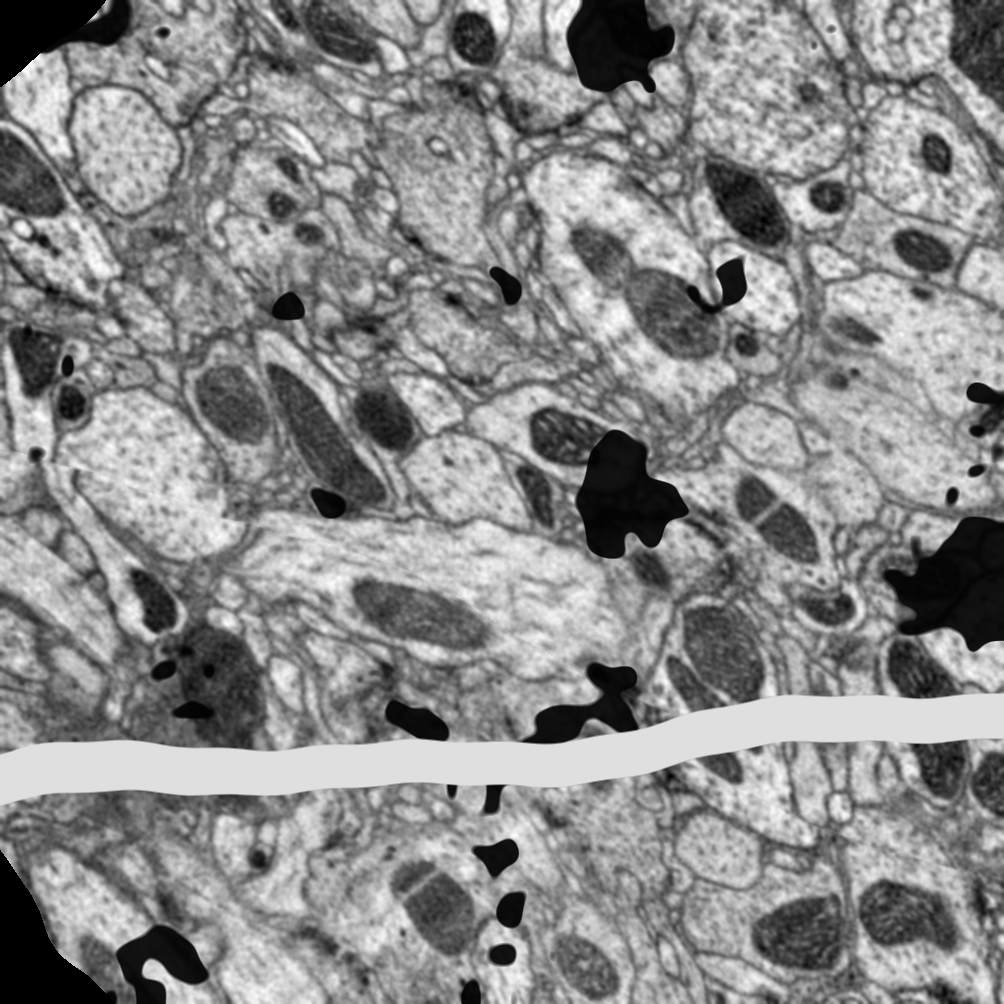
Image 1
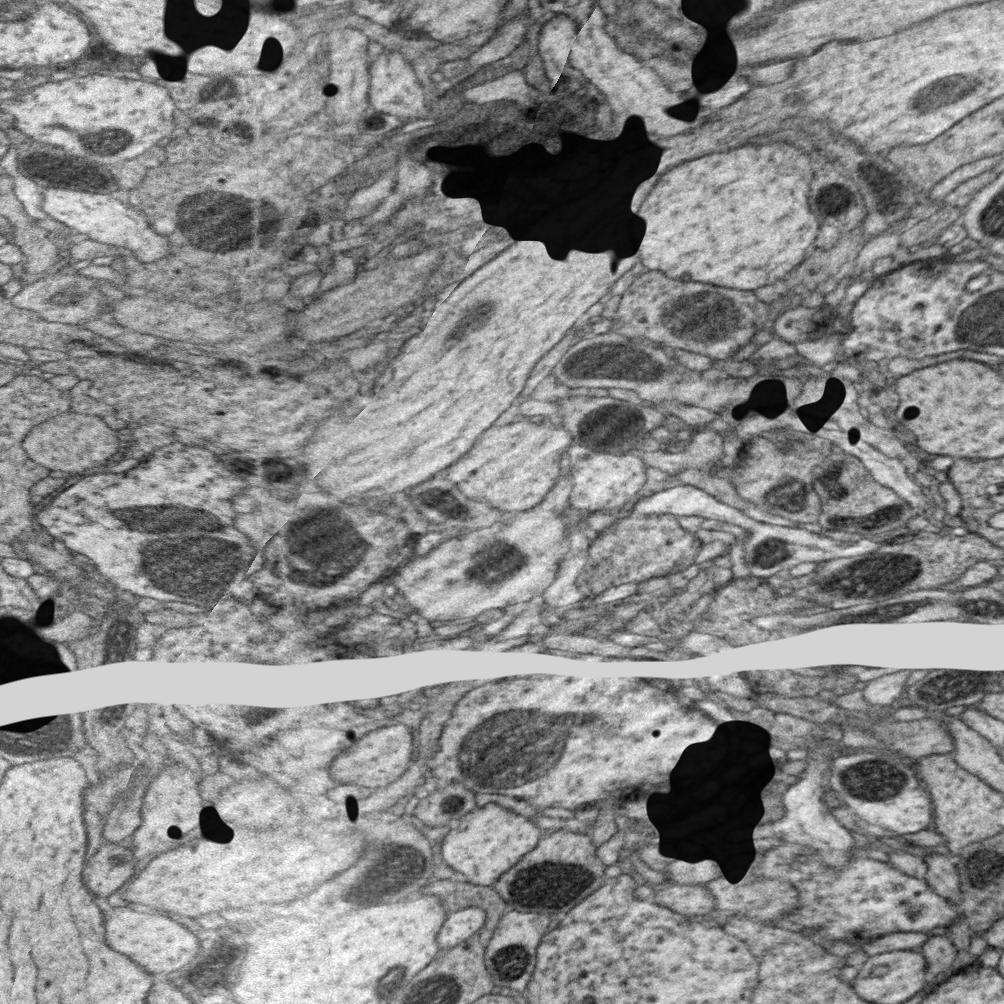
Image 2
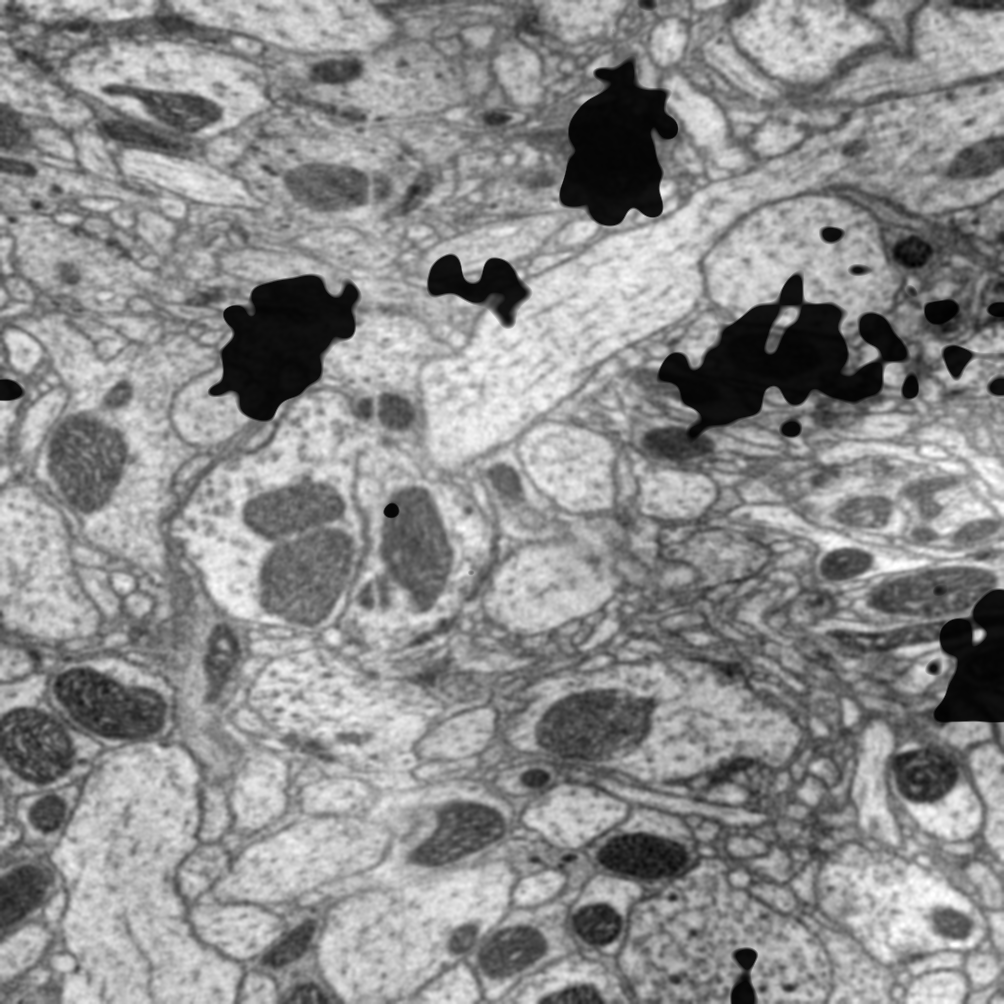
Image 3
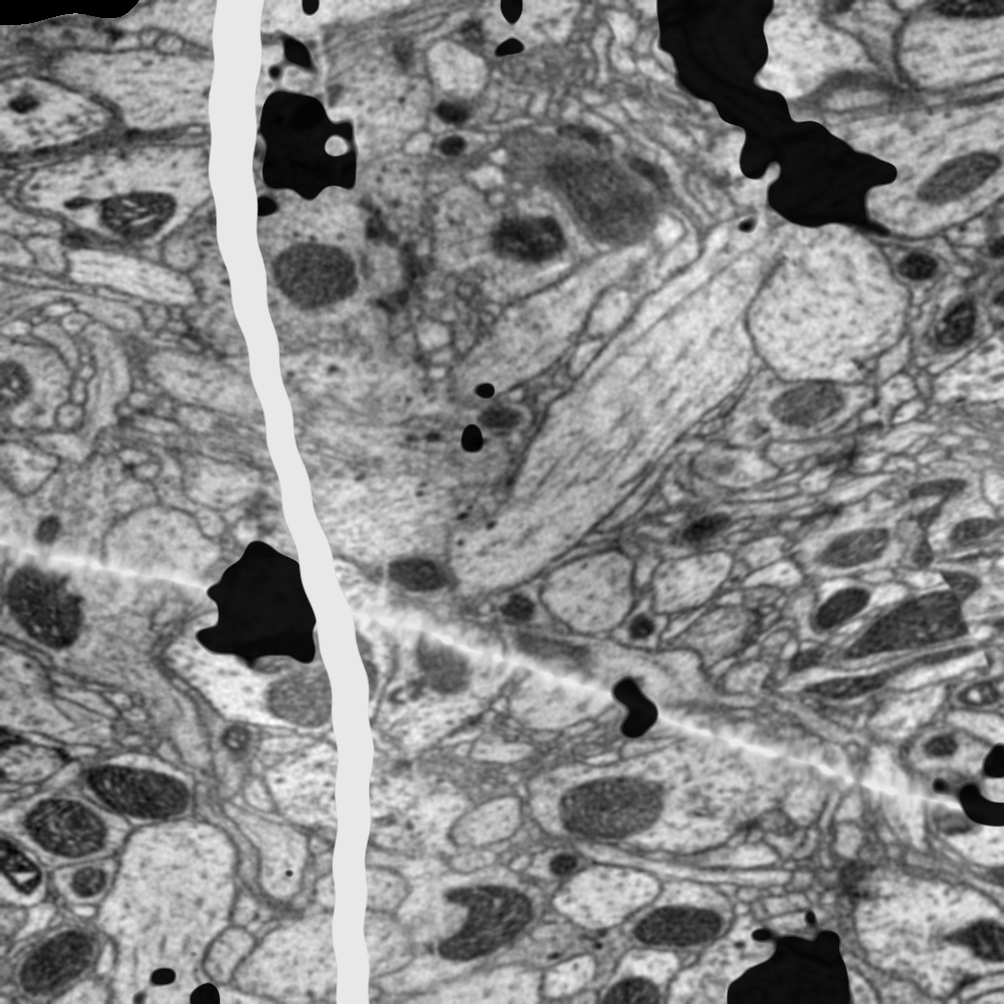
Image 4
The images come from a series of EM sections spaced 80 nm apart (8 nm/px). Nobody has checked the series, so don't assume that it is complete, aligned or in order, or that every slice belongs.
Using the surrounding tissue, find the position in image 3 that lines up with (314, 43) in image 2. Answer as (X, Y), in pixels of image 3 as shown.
(438, 38)

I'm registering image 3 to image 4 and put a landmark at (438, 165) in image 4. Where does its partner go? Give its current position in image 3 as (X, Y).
(475, 131)

